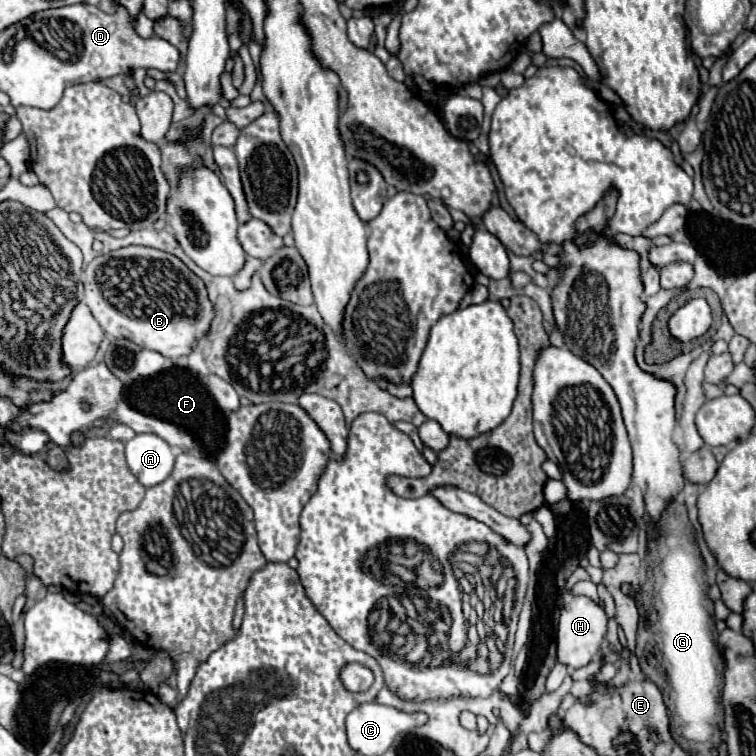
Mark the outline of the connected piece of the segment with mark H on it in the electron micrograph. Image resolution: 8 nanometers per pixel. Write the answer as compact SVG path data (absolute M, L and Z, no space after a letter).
M572 597L564 607L562 607L562 613L560 613L560 623L558 623L558 661L566 667L572 667L572 669L580 669L584 665L588 665L596 655L598 655L598 649L604 641L604 635L606 635L606 623L608 623L608 617L606 617L606 611L602 605L594 603L592 599L588 597Z

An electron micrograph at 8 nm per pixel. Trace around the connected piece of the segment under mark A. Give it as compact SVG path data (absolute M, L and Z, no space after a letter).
M142 433L126 443L126 463L144 487L154 487L170 475L174 453L158 435Z

